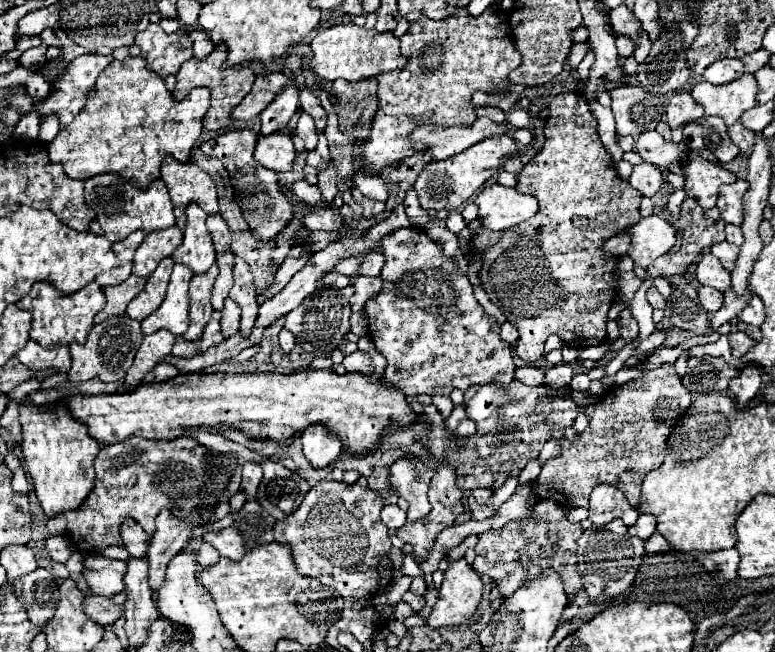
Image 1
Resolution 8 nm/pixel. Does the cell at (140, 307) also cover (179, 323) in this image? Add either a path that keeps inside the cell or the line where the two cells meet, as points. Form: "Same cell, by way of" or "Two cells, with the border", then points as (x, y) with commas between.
Two cells, with the border (140, 322), (150, 317), (163, 303), (172, 270), (176, 264)

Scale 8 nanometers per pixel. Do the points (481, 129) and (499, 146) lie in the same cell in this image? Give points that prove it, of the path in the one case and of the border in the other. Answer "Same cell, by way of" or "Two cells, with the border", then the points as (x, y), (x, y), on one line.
Two cells, with the border (433, 160), (445, 160), (453, 155), (462, 153), (465, 149), (475, 145), (475, 143), (479, 143), (479, 141), (507, 134)

